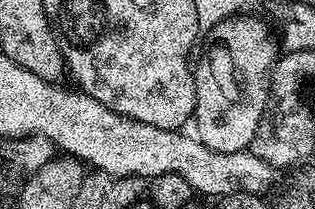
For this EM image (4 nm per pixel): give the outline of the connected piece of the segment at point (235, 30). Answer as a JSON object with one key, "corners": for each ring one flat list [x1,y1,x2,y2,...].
{"corners":[[251,16,230,18,216,26,213,31,215,39,212,40,207,55,200,60,199,66,197,62,193,70,193,126,199,129,199,141,213,148,213,152,229,154,248,149,269,110,271,72,280,57,281,46,270,21,267,23,259,18,247,17]]}

